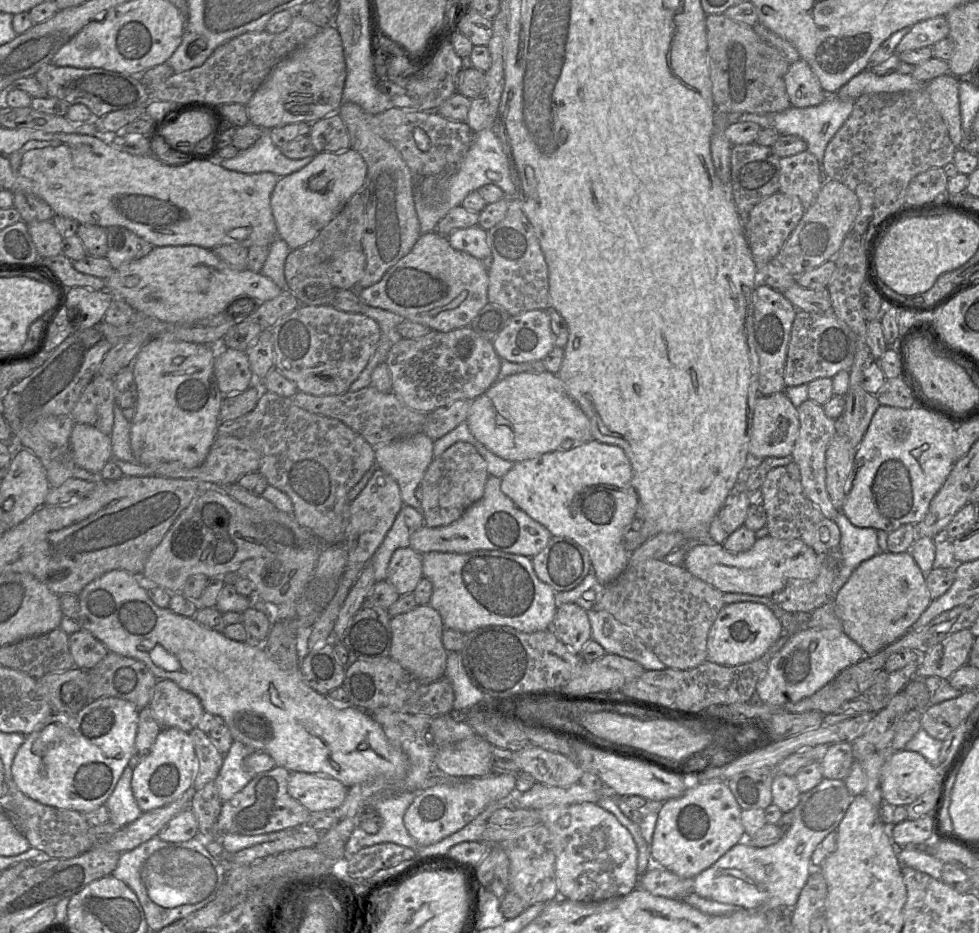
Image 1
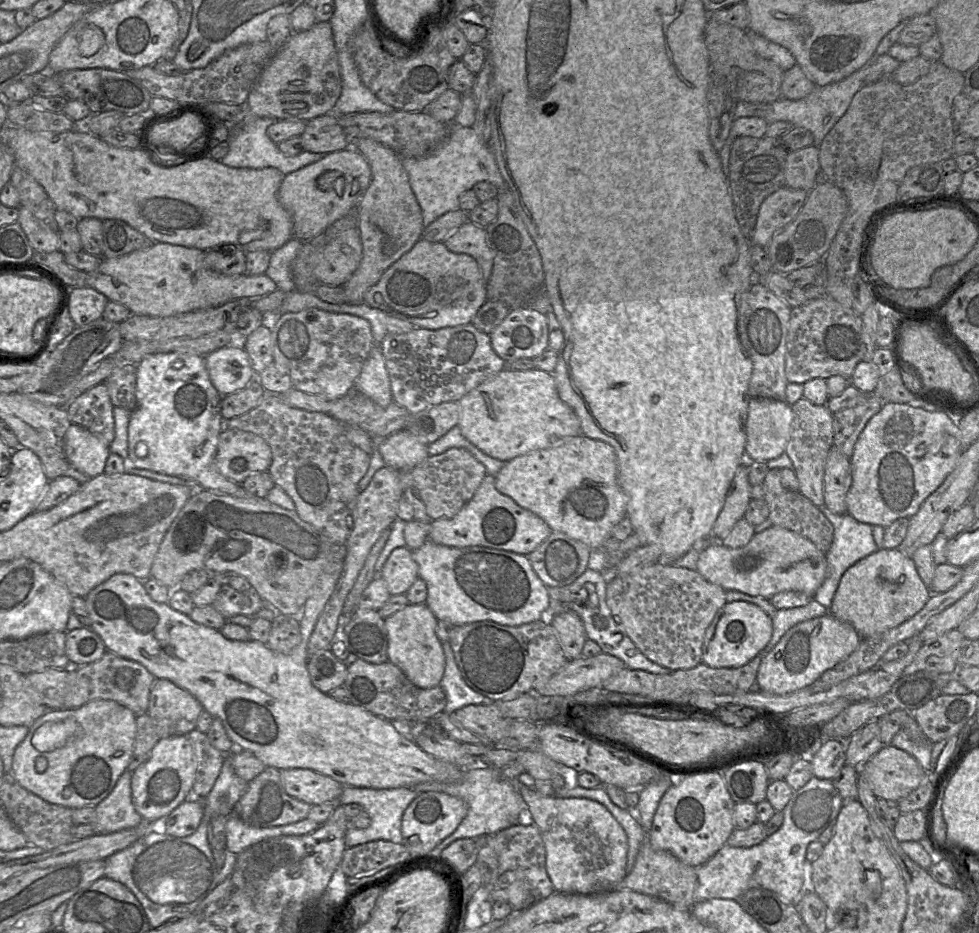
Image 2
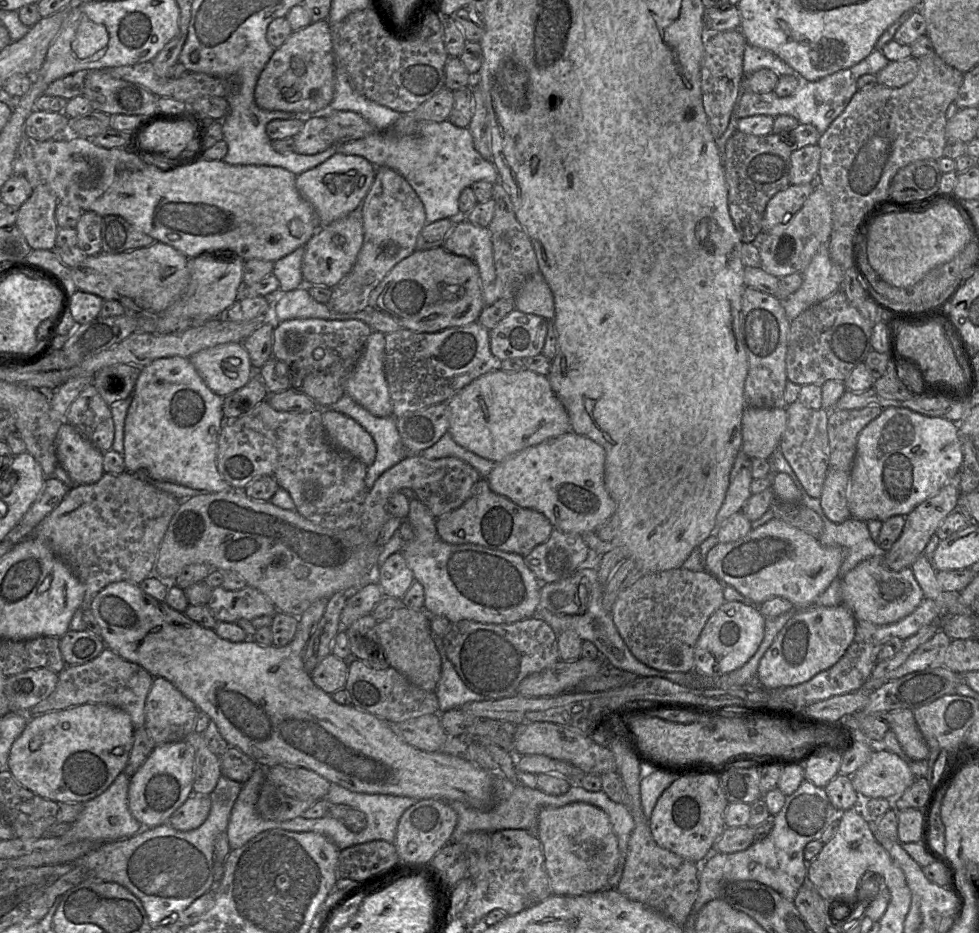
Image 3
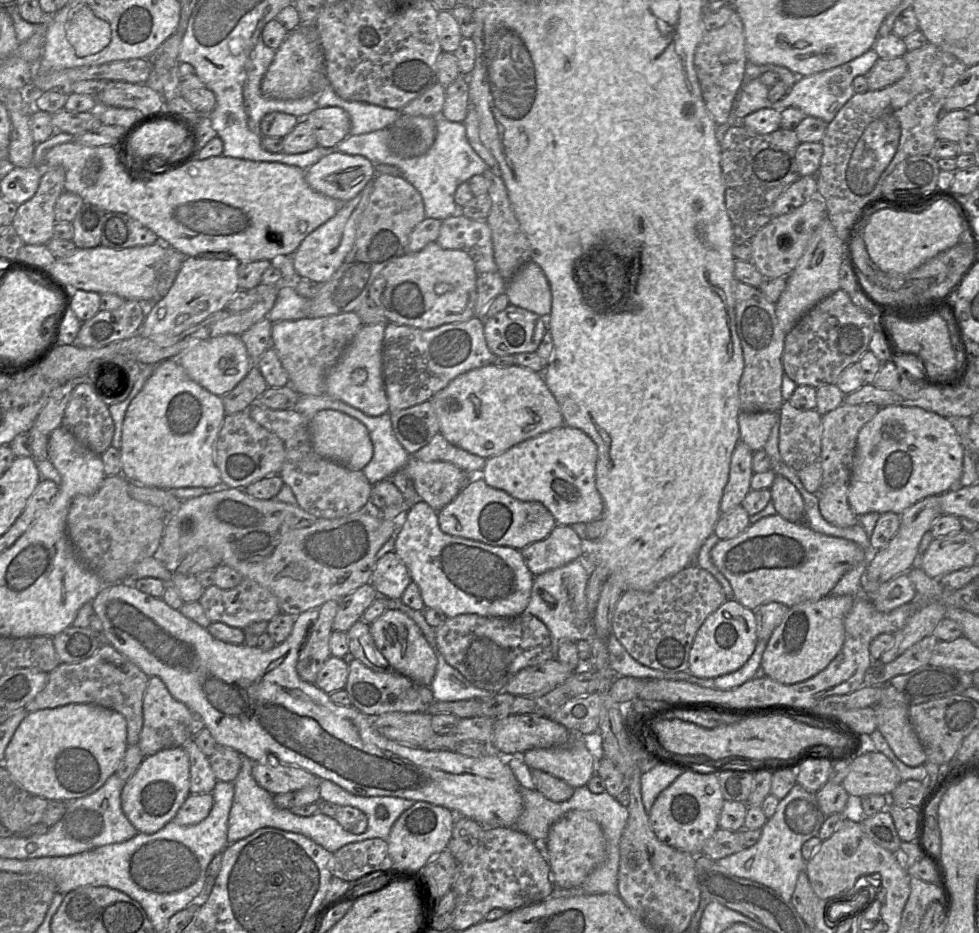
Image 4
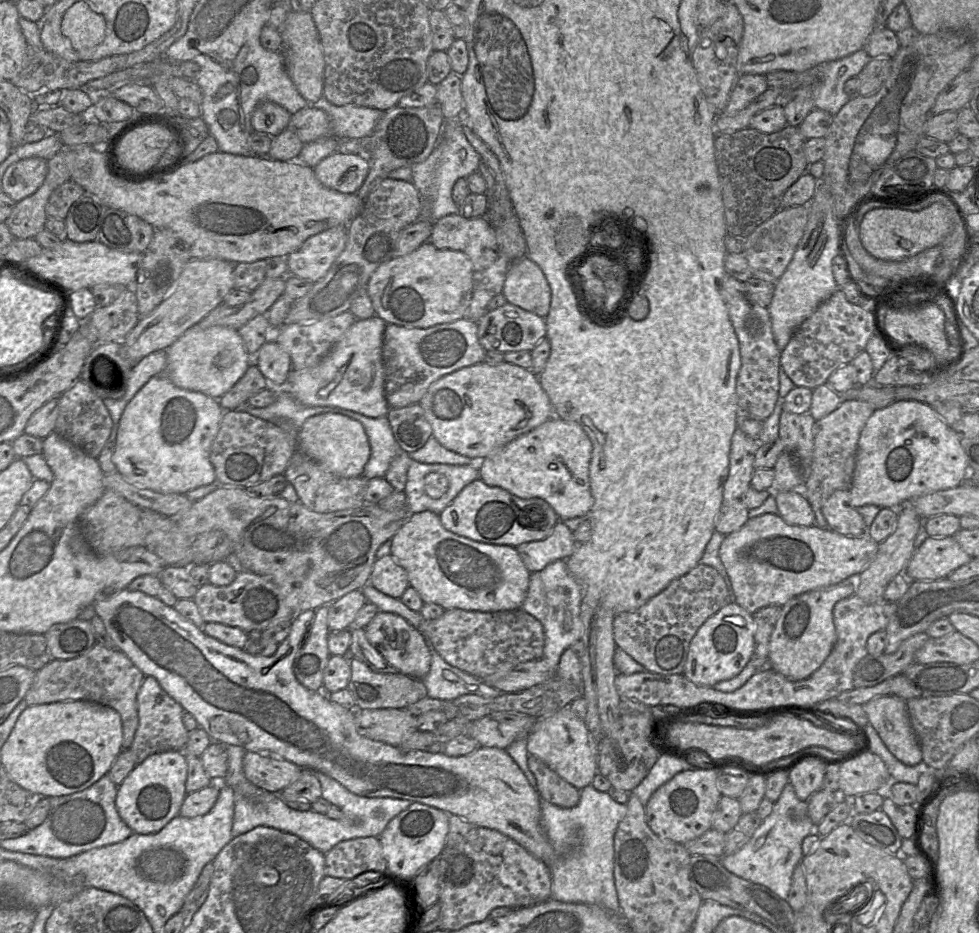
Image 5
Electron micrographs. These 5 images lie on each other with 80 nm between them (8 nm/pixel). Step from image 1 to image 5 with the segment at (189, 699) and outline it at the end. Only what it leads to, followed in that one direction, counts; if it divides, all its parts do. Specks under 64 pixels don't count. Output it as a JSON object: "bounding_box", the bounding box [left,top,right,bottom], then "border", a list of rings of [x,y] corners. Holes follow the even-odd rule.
{"bounding_box":[129,676,189,764],"border":[[[145,676],[137,695],[137,708],[139,723],[129,748],[136,764],[155,753],[184,749],[189,734],[182,721],[184,709],[165,692],[154,677]]]}

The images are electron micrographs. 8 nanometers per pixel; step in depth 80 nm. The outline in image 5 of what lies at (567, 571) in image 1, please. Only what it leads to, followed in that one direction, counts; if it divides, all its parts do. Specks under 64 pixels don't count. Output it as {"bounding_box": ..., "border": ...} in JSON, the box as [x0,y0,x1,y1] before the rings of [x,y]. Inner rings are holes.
{"bounding_box":[516,521,577,573],"border":[[[558,521],[552,533],[541,541],[523,543],[516,550],[530,573],[544,569],[548,564],[557,560],[566,560],[575,551],[577,544],[573,531]]]}

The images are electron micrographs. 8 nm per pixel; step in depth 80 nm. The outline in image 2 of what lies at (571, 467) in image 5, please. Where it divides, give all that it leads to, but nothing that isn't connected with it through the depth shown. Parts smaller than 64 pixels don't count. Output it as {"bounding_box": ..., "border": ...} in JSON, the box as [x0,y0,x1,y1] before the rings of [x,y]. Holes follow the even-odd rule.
{"bounding_box":[495,434,628,551],"border":[[[582,434],[562,438],[548,448],[505,462],[495,476],[495,486],[500,493],[509,496],[520,507],[541,517],[552,532],[565,533],[568,537],[586,544],[591,551],[602,551],[602,546],[611,537],[614,526],[627,518],[628,497],[619,486],[614,448],[604,441]]]}

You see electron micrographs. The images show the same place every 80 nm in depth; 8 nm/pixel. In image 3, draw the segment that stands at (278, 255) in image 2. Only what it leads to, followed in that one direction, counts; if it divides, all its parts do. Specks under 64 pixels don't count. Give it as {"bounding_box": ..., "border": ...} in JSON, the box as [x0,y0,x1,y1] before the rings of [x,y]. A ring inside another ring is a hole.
{"bounding_box":[273,245,305,292],"border":[[[305,245],[274,262],[273,274],[280,282],[280,292],[288,292],[305,286],[302,275],[302,261]]]}

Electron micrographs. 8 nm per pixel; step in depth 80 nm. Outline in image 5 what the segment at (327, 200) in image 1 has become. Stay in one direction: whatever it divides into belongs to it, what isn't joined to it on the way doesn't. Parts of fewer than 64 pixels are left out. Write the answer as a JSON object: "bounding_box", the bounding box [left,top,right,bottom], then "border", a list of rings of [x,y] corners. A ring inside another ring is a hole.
{"bounding_box":[314,153,370,193],"border":[[[333,153],[314,168],[316,178],[326,187],[341,193],[356,193],[364,183],[370,163],[366,156]]]}

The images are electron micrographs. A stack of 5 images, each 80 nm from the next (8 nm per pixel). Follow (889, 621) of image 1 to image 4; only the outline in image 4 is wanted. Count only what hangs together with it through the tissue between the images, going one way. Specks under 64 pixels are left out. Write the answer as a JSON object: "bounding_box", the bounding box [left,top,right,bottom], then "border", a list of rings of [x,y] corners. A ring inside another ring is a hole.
{"bounding_box":[865,572,918,613],"border":[[[906,572],[882,583],[876,591],[865,593],[865,596],[878,611],[887,613],[910,603],[918,594],[910,580],[909,572]]]}

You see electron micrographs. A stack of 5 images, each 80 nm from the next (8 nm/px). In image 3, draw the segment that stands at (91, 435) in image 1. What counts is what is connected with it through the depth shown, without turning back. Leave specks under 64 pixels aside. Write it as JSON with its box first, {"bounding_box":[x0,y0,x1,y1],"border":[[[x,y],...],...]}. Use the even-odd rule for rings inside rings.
{"bounding_box":[56,422,103,485],"border":[[[63,422],[56,436],[58,465],[62,466],[75,485],[94,484],[103,476],[103,452],[96,448],[70,424]]]}

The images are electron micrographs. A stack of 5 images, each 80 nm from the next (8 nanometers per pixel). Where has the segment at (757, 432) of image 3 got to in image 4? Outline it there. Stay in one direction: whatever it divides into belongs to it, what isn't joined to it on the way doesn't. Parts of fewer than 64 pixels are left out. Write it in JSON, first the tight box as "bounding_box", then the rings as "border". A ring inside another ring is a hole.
{"bounding_box":[740,412,779,452],"border":[[[740,412],[740,441],[753,452],[764,449],[772,428],[779,422],[779,412]]]}

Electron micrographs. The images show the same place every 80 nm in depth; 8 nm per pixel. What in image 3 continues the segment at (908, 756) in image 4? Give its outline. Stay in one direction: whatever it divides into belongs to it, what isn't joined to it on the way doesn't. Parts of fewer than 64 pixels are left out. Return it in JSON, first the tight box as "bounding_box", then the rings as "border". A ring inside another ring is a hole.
{"bounding_box":[888,710,930,760],"border":[[[912,710],[888,712],[888,722],[903,751],[913,760],[928,759],[930,748],[926,743]]]}

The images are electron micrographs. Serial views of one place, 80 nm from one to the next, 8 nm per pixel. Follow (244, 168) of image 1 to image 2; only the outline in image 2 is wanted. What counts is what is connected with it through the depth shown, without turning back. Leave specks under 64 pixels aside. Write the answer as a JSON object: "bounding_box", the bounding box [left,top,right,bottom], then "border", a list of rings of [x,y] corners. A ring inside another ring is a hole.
{"bounding_box":[219,103,326,175],"border":[[[245,103],[245,117],[243,118],[243,120],[236,124],[229,124],[229,125],[240,126],[237,132],[237,136],[230,142],[229,153],[219,161],[221,161],[221,163],[224,165],[233,167],[233,168],[261,169],[261,168],[273,167],[280,170],[284,175],[287,175],[287,174],[292,173],[293,171],[299,170],[325,157],[326,155],[325,153],[315,153],[315,152],[308,152],[308,151],[303,151],[296,156],[284,155],[279,150],[278,145],[274,143],[267,134],[268,127],[276,123],[277,121],[278,120],[272,119],[272,118],[262,118],[262,117],[256,116],[255,114],[253,114],[246,108],[246,103]]]}

